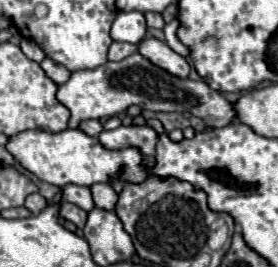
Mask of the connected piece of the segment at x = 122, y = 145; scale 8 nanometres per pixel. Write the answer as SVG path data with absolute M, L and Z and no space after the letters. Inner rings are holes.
M121 125L113 131L101 131L97 139L105 149L117 151L117 149L127 149L127 147L137 147L143 155L145 171L151 171L155 167L155 145L157 145L159 135L149 125L143 125L143 127Z

